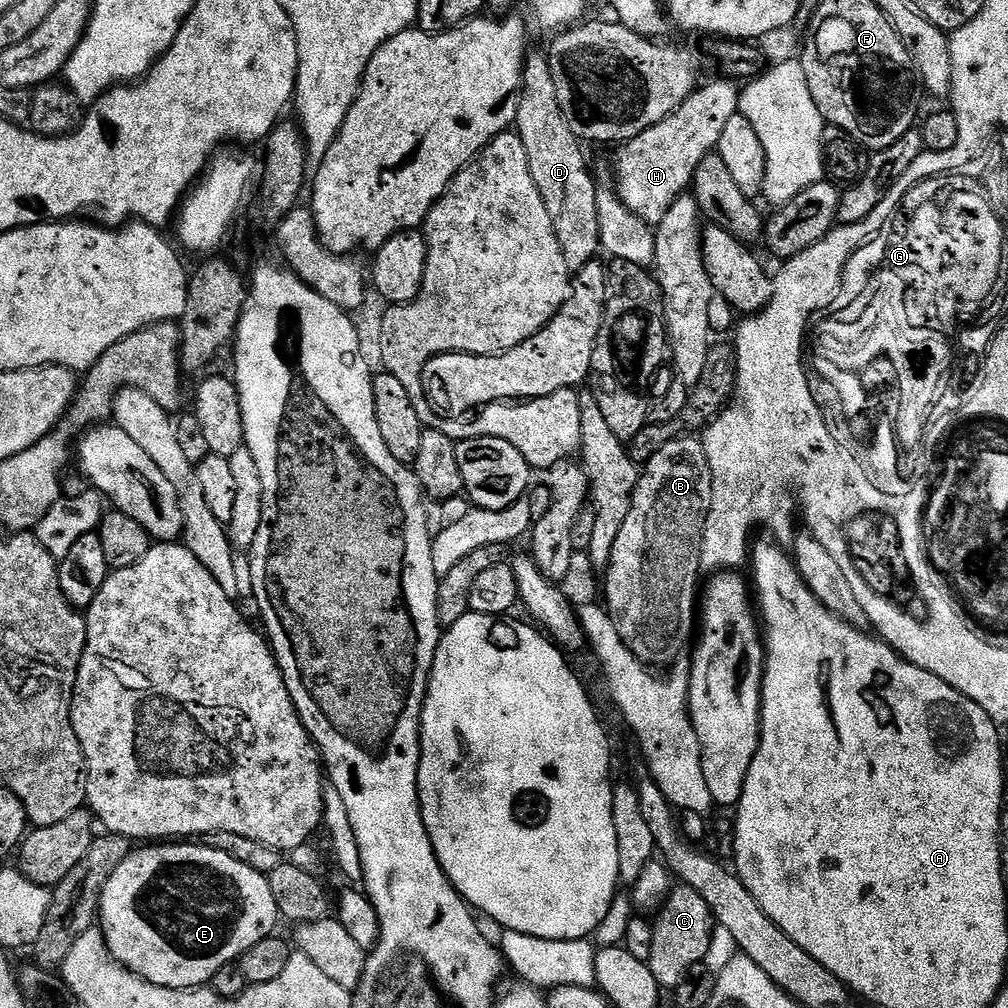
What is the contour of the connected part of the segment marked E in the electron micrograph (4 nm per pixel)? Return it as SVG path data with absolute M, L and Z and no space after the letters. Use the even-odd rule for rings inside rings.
M156 842L151 846L137 848L140 848L137 852L136 849L129 851L104 883L104 889L98 897L98 928L104 931L102 939L108 948L109 956L146 982L163 988L190 989L211 985L214 974L218 974L222 966L239 961L240 955L250 950L250 946L262 942L277 931L276 920L281 919L280 907L274 902L274 890L270 890L270 882L265 873L245 866L242 862L238 862L238 858L230 858L230 854L222 854L222 850L214 850L203 842Z

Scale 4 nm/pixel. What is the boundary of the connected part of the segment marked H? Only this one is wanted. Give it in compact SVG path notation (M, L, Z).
M719 79L705 88L704 85L697 87L678 110L662 118L662 122L642 130L642 134L617 151L621 151L616 156L619 197L642 222L655 226L666 218L668 207L689 191L692 176L702 158L719 145L726 122L738 115L741 89L735 88L731 79Z

